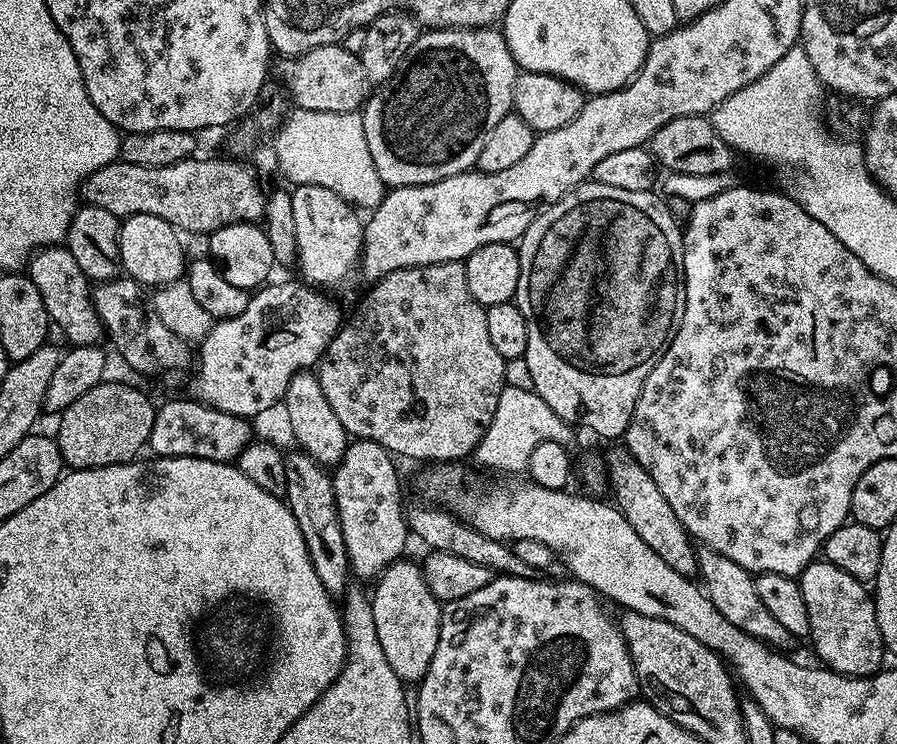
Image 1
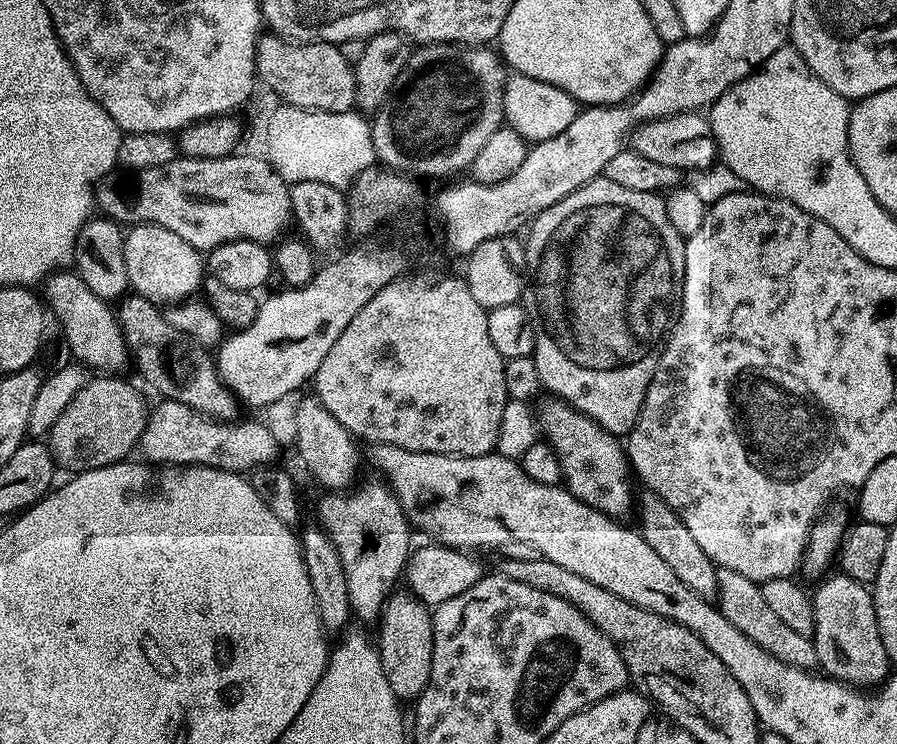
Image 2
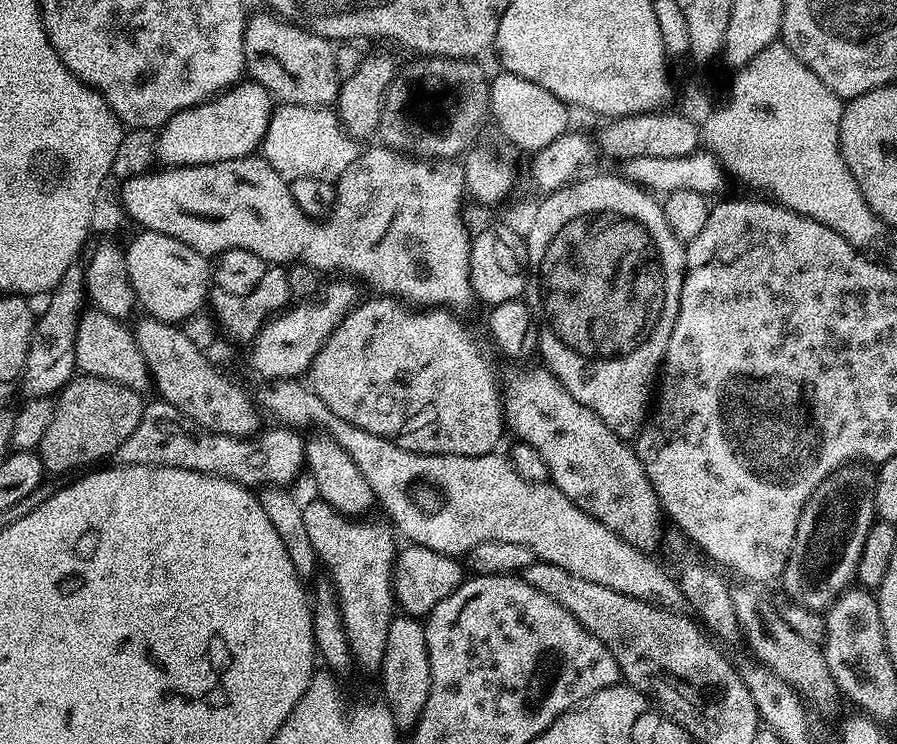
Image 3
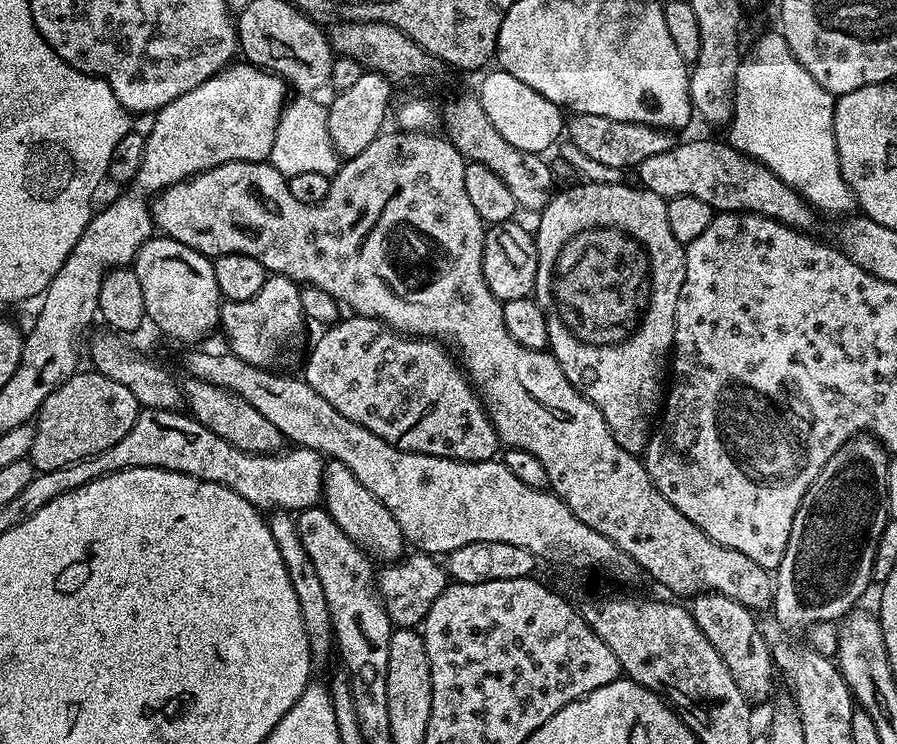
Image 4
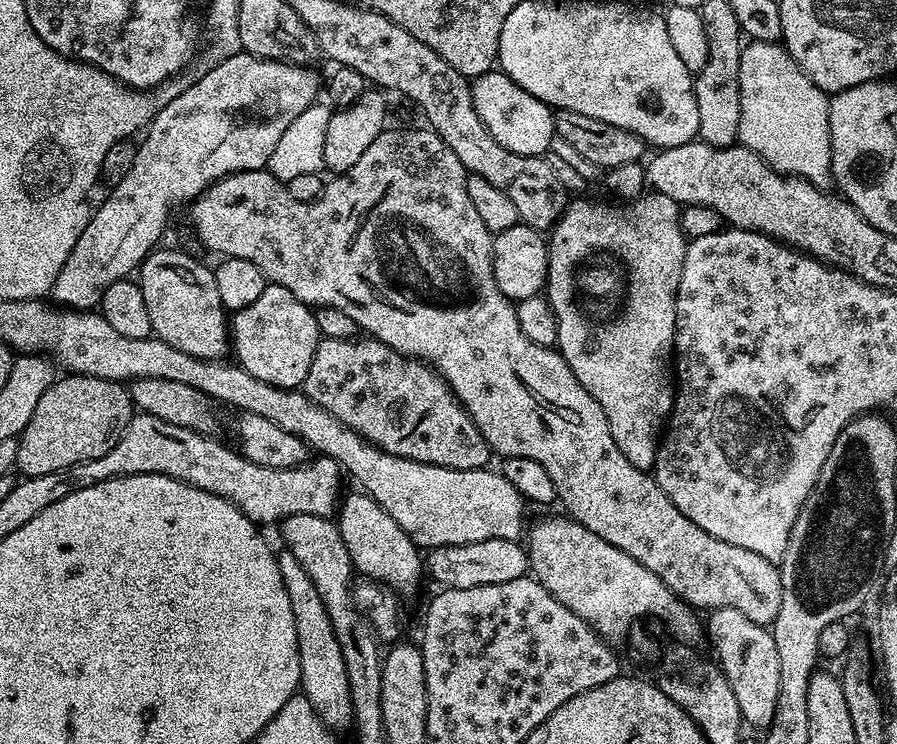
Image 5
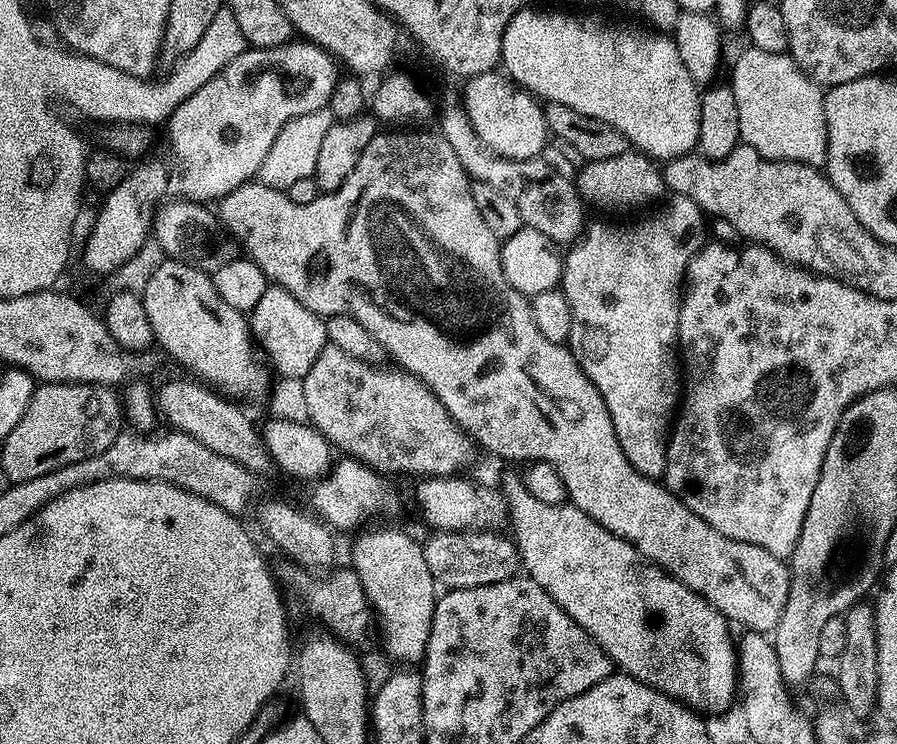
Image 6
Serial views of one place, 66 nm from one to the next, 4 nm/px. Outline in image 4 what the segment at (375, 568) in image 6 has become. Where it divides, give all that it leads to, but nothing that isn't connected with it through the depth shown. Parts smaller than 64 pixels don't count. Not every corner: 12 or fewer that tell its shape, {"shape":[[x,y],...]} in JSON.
{"shape":[[337,460],[322,507],[373,561],[406,541],[394,514]]}

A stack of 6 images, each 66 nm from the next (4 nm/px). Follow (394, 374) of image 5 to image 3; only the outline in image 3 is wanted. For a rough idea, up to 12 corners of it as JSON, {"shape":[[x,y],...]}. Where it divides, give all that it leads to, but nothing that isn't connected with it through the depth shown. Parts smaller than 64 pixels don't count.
{"shape":[[357,303],[306,373],[402,450],[491,456],[502,388],[443,306]]}

